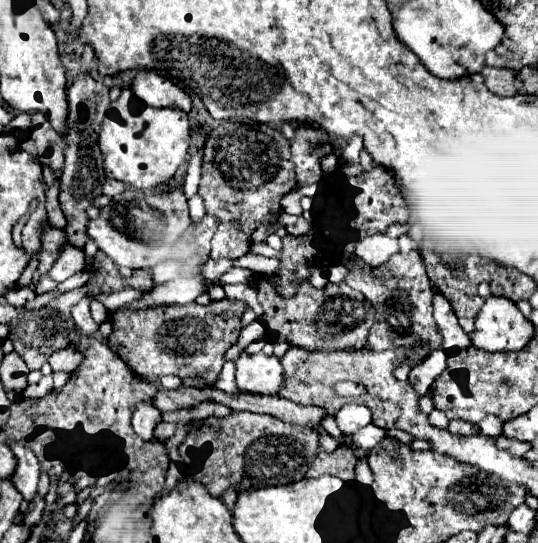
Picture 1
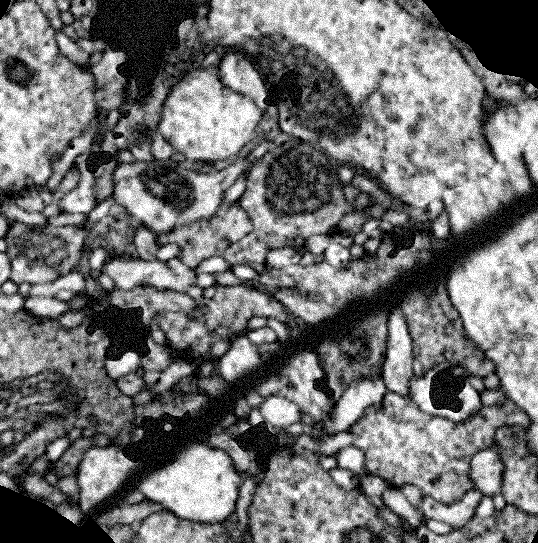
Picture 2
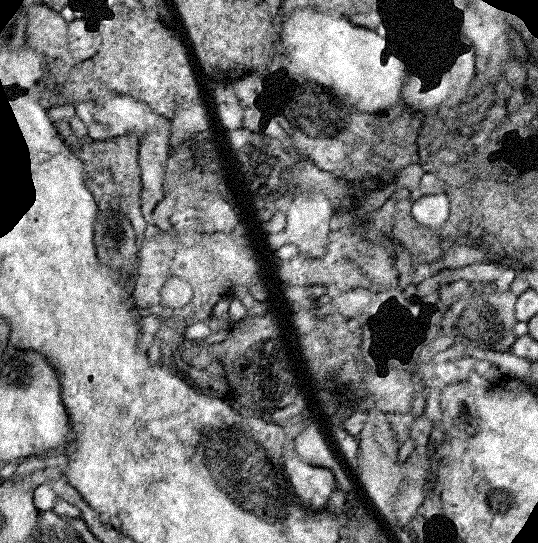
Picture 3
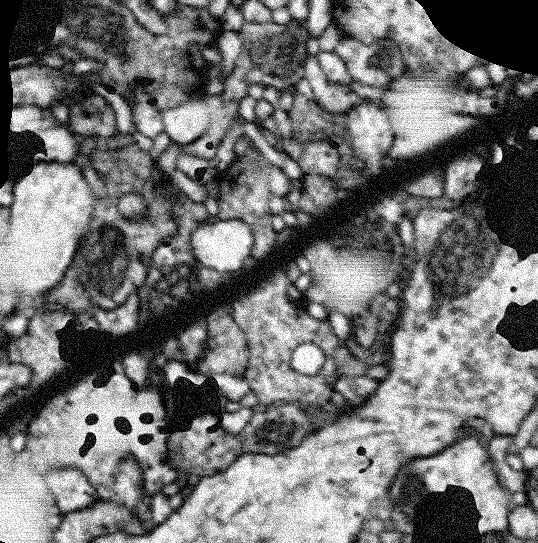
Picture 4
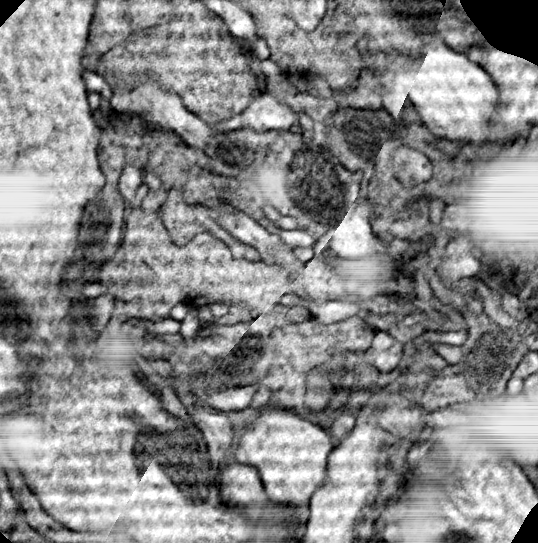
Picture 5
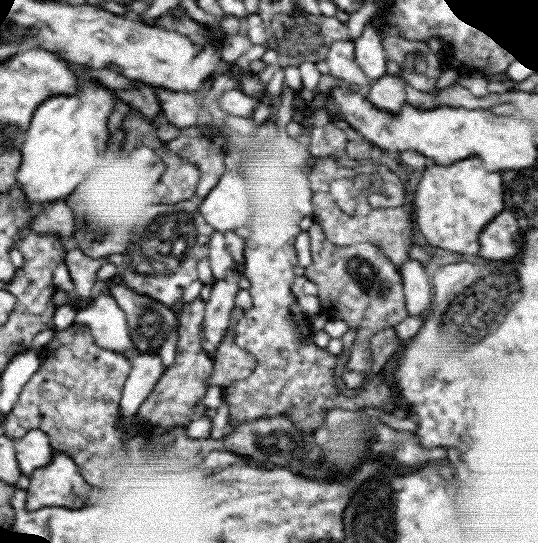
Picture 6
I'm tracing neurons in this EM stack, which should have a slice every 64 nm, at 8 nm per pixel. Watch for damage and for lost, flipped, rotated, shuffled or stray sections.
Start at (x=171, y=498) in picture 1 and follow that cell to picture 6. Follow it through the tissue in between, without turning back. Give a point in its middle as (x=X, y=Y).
(x=14, y=89)

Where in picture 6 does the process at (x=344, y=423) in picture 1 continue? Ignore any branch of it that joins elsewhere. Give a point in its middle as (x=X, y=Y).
(x=108, y=325)

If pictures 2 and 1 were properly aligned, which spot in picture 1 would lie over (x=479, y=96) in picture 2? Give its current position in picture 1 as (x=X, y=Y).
(x=376, y=5)

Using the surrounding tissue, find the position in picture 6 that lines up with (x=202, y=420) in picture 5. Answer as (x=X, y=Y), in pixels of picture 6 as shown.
(x=443, y=298)

